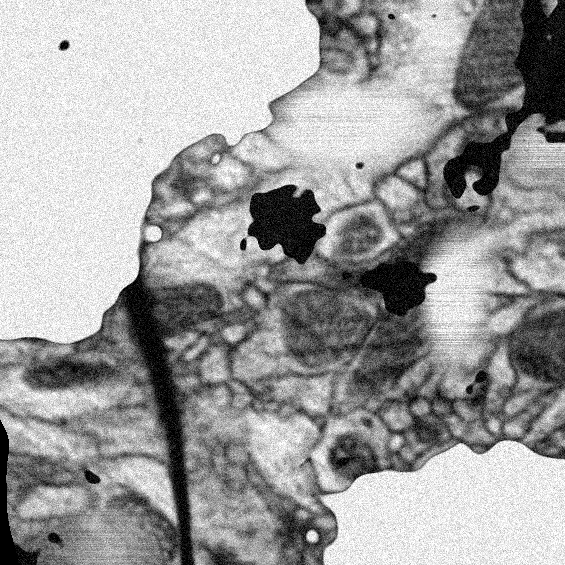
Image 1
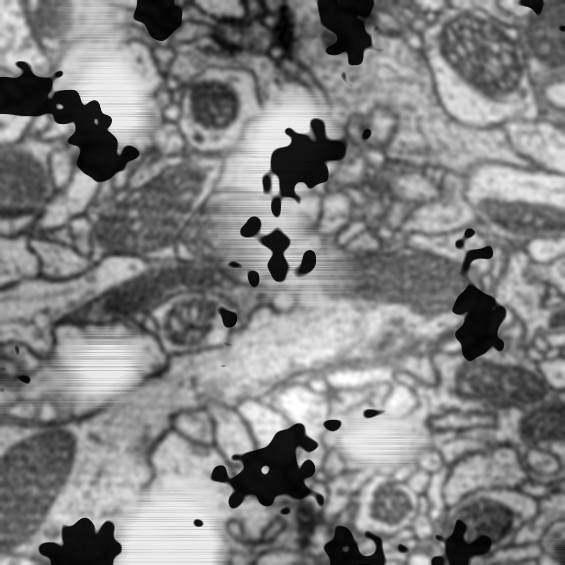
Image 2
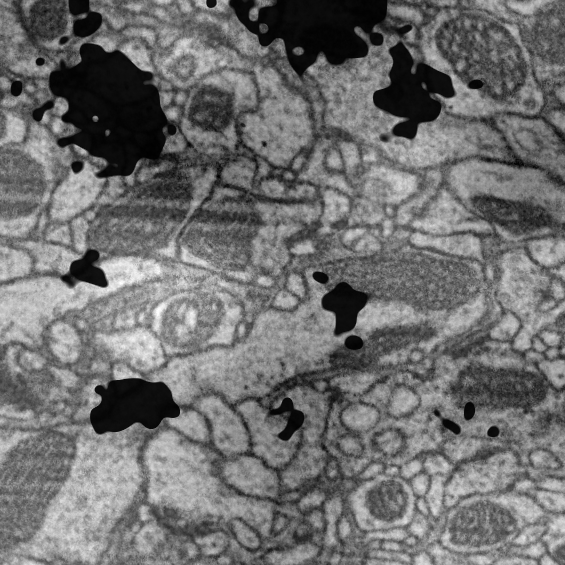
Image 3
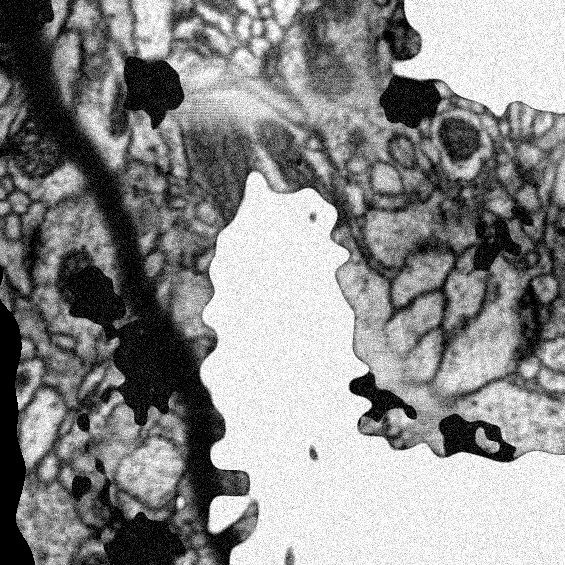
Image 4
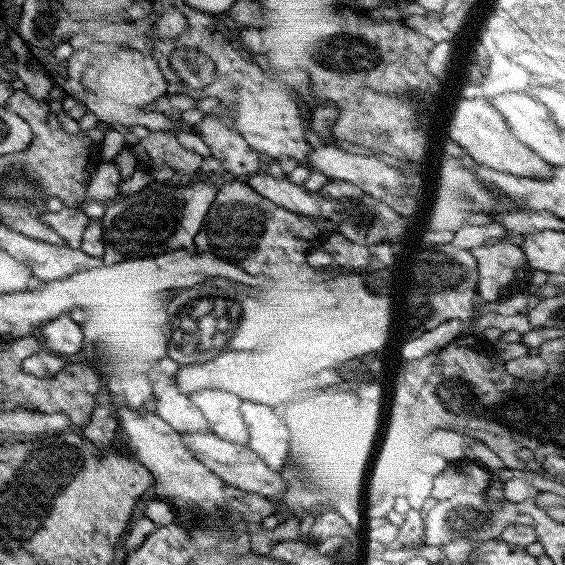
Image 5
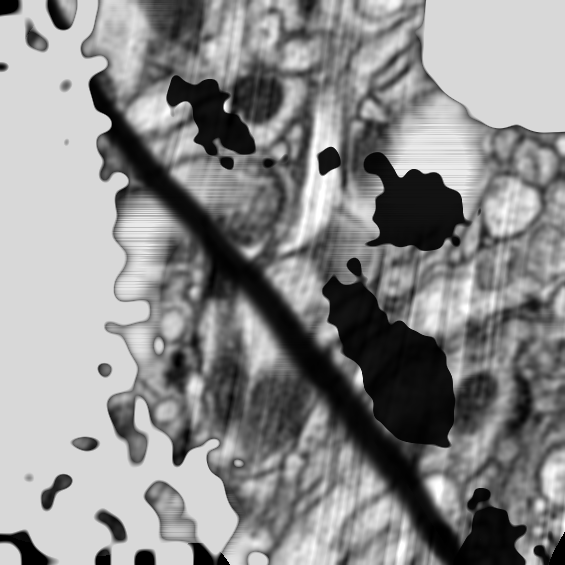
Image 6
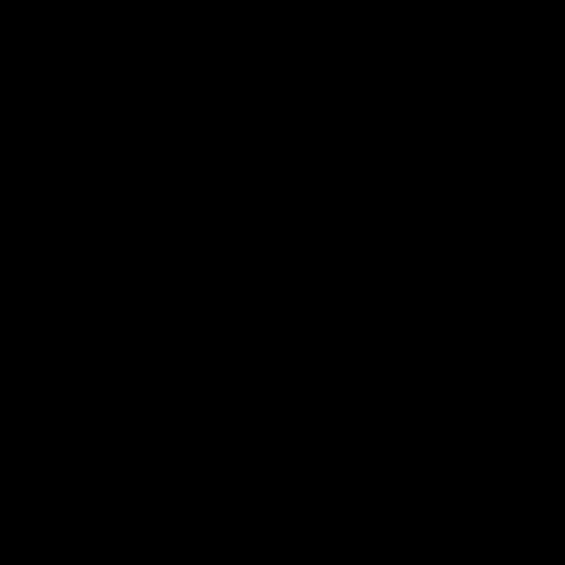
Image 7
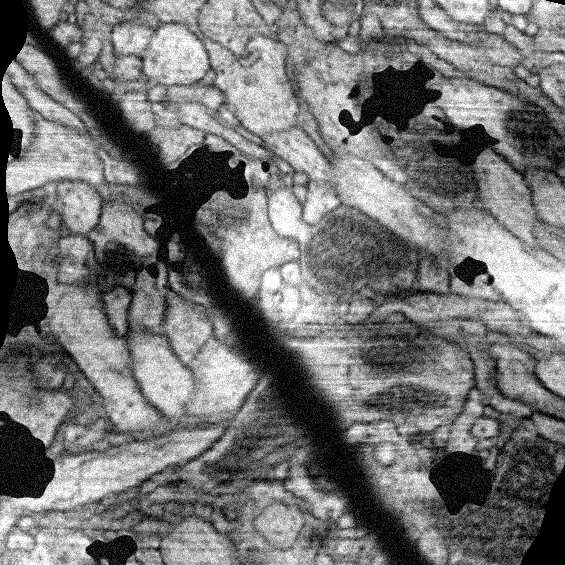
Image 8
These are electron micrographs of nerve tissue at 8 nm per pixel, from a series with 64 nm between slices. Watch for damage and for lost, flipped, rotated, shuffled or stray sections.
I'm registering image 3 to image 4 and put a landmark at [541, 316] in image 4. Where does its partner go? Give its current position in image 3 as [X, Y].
[190, 533]

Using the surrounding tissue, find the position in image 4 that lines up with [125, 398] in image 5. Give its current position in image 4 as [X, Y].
[415, 426]

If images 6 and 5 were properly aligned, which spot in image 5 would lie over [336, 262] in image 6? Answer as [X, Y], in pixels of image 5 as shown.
[243, 228]

